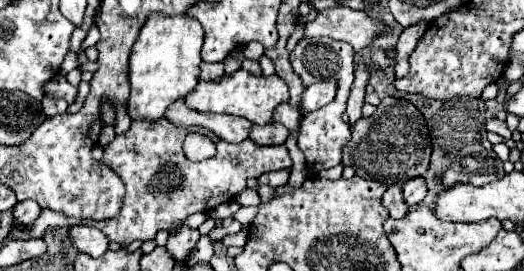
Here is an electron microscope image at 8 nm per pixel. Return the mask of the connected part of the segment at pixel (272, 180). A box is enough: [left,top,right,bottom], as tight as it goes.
[258,168,290,187]

